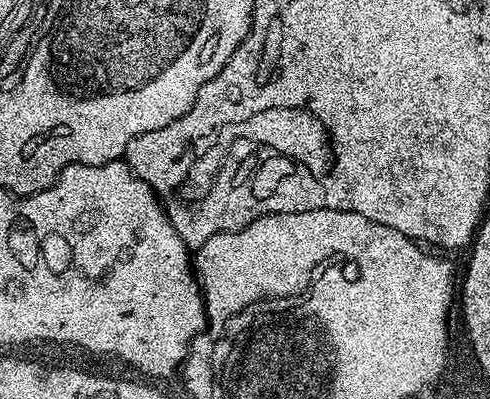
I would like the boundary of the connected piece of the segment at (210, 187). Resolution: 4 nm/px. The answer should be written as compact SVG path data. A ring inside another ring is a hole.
M212 81L198 91L198 99L194 99L194 107L186 111L174 123L166 127L158 127L158 131L146 131L146 135L138 135L126 147L123 160L145 181L164 206L170 223L174 223L174 231L182 235L189 250L196 250L196 241L204 241L216 225L230 225L224 217L220 217L220 153L212 153Z

